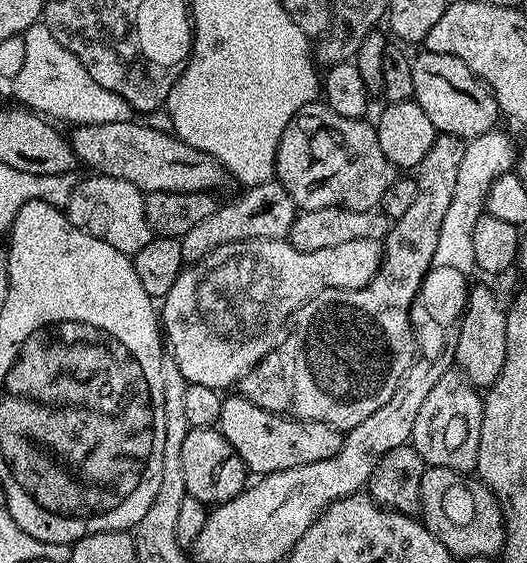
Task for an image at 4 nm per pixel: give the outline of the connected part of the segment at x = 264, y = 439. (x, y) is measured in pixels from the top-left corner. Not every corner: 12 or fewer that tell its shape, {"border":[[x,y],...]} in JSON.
{"border":[[224,398],[217,429],[256,476],[325,461],[343,435]]}

